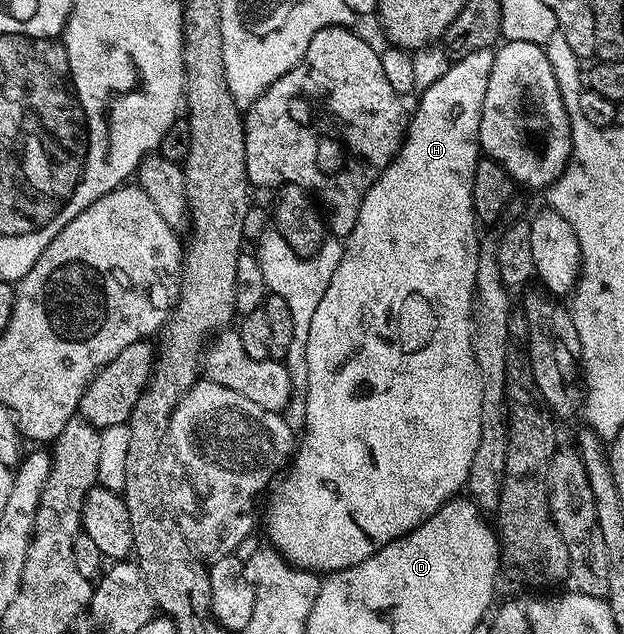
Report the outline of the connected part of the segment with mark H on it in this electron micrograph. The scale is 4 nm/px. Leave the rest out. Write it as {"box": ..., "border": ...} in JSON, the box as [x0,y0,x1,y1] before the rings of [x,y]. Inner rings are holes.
{"box":[267,48,495,574],"border":[[[482,48],[473,54],[456,59],[448,67],[447,72],[441,74],[437,82],[433,82],[433,86],[424,88],[418,93],[419,105],[406,121],[403,145],[399,147],[398,154],[391,159],[391,165],[376,178],[373,187],[365,194],[359,207],[357,222],[345,238],[344,254],[340,264],[332,267],[326,277],[327,289],[309,322],[307,335],[309,378],[303,423],[305,431],[301,436],[303,441],[300,444],[298,441],[293,452],[293,463],[286,475],[278,481],[279,489],[277,484],[270,493],[271,501],[267,504],[267,536],[271,539],[268,540],[270,547],[276,548],[294,568],[303,568],[306,572],[316,574],[330,574],[342,568],[357,566],[357,562],[365,562],[365,558],[381,550],[381,546],[421,526],[421,522],[429,519],[441,505],[456,499],[466,489],[473,466],[473,454],[477,454],[477,442],[481,442],[483,401],[483,381],[479,378],[479,367],[475,361],[471,341],[471,306],[475,295],[481,243],[480,237],[475,237],[477,219],[471,191],[474,170],[481,159],[479,147],[481,110],[485,102],[485,90],[489,90],[489,70],[493,70],[494,57],[495,53],[491,48]]]}

